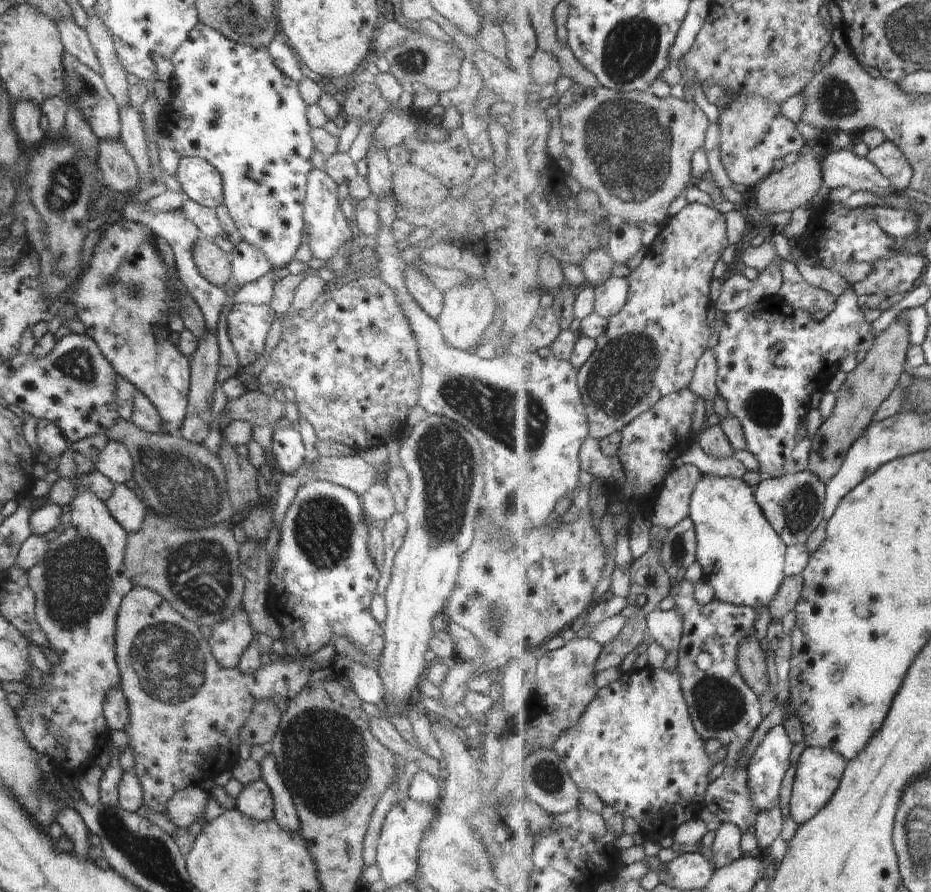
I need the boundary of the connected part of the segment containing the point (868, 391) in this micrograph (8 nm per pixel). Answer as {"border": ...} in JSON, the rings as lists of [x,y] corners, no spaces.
{"border":[[[900,317],[878,335],[876,344],[870,348],[865,360],[848,374],[839,395],[838,406],[834,416],[822,424],[813,439],[813,449],[808,470],[828,482],[845,466],[850,450],[861,436],[866,434],[869,426],[881,410],[882,404],[893,395],[899,385],[902,374],[906,372],[910,343],[910,326],[907,317]]]}

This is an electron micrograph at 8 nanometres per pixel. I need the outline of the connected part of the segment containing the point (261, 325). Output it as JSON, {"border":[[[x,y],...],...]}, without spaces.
{"border":[[[233,304],[227,319],[227,333],[240,368],[266,355],[264,343],[277,314],[268,305]]]}

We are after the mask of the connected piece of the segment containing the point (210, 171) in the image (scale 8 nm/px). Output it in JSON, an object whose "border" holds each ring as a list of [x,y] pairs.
{"border":[[[182,157],[175,177],[188,199],[214,209],[223,203],[222,176],[207,160]]]}

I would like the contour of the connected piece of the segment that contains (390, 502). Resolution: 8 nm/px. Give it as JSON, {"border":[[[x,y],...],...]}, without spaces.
{"border":[[[382,476],[379,482],[370,486],[370,490],[366,490],[360,495],[362,508],[369,520],[385,520],[387,521],[395,512],[394,498],[390,489],[385,483],[385,477]]]}

